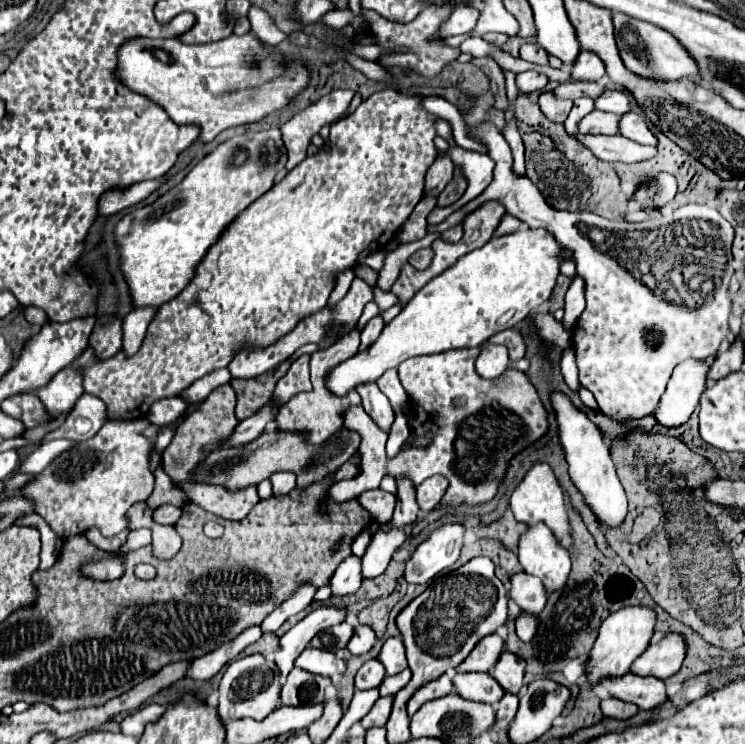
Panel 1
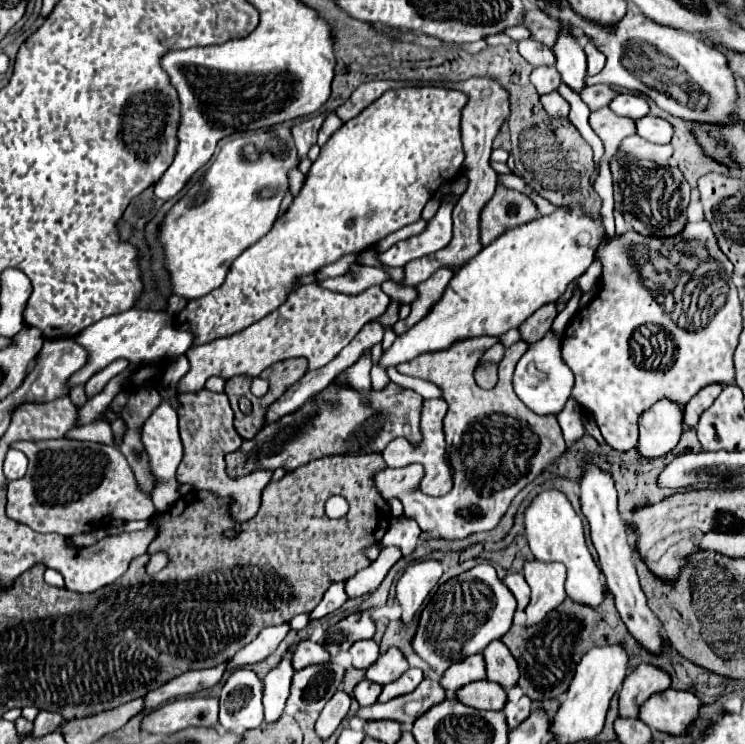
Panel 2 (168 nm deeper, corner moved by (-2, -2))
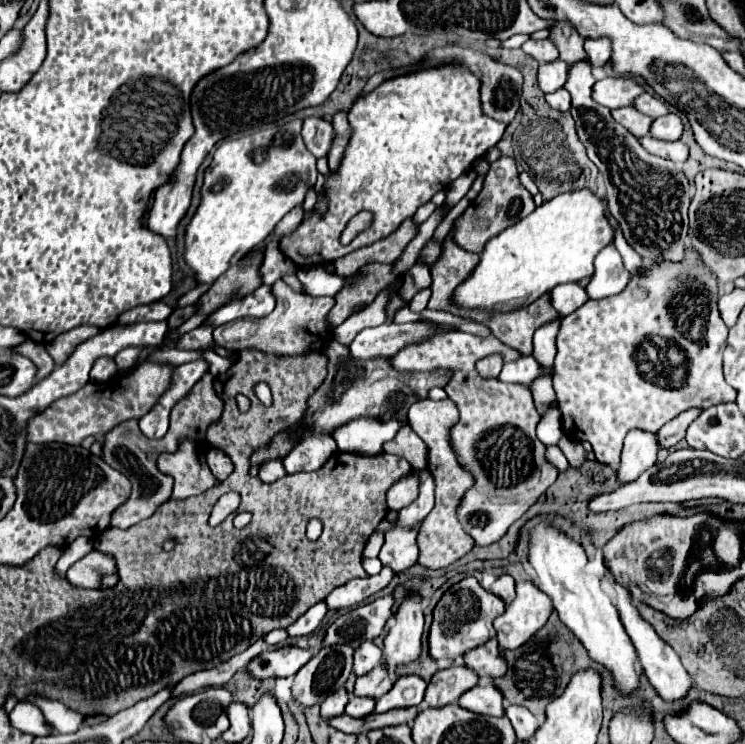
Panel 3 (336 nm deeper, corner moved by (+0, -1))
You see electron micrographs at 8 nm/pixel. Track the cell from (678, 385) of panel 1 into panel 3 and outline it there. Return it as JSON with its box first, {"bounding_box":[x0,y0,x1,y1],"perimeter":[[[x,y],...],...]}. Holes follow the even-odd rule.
{"bounding_box":[618,428,658,482],"perimeter":[[[634,428],[628,432],[624,440],[624,450],[622,450],[622,462],[618,468],[618,480],[620,482],[632,482],[638,478],[644,470],[656,464],[658,458],[658,434]]]}

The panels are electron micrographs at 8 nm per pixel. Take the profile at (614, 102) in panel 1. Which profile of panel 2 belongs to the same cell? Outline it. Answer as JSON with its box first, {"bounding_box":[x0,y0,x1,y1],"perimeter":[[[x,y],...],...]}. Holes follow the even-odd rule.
{"bounding_box":[610,93,650,119],"perimeter":[[[620,93],[612,103],[610,109],[622,117],[630,117],[630,119],[640,119],[644,115],[650,113],[650,105],[646,101],[646,97],[642,95],[634,95],[634,93]]]}

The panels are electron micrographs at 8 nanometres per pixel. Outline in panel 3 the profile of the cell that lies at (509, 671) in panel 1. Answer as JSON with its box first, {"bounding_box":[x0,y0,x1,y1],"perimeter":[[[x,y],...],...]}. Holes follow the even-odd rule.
{"bounding_box":[464,640,508,680],"perimeter":[[[490,640],[470,650],[470,654],[464,654],[464,660],[466,660],[466,666],[470,666],[484,680],[494,680],[498,676],[504,676],[508,668],[506,660],[498,650],[498,640]]]}

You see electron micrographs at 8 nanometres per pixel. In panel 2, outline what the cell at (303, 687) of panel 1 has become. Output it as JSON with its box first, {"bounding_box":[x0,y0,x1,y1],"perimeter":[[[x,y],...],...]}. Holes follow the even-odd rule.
{"bounding_box":[288,661,344,713],"perimeter":[[[336,661],[312,665],[294,673],[288,703],[306,713],[320,713],[344,679],[344,667]]]}

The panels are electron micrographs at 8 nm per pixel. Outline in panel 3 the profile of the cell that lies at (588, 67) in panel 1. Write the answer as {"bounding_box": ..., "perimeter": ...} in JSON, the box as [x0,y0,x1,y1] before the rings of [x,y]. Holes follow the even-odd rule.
{"bounding_box":[584,38,610,68],"perimeter":[[[606,38],[586,40],[584,50],[588,54],[588,60],[590,60],[592,68],[602,68],[610,60],[610,42],[606,42]]]}

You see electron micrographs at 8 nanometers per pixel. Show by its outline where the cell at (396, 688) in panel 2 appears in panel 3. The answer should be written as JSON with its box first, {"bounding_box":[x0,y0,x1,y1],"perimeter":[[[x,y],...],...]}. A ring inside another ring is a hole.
{"bounding_box":[376,674,426,712],"perimeter":[[[416,674],[400,676],[394,682],[392,690],[388,690],[388,694],[376,700],[376,712],[386,712],[392,708],[402,708],[402,706],[418,706],[424,700],[424,690],[426,690],[424,678]]]}

